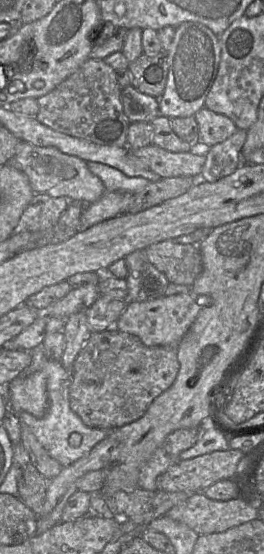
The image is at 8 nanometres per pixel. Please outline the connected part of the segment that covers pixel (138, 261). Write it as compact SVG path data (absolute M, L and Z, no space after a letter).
M136 250L124 257L128 268L126 301L146 301L165 295L169 280L149 261L145 250Z

